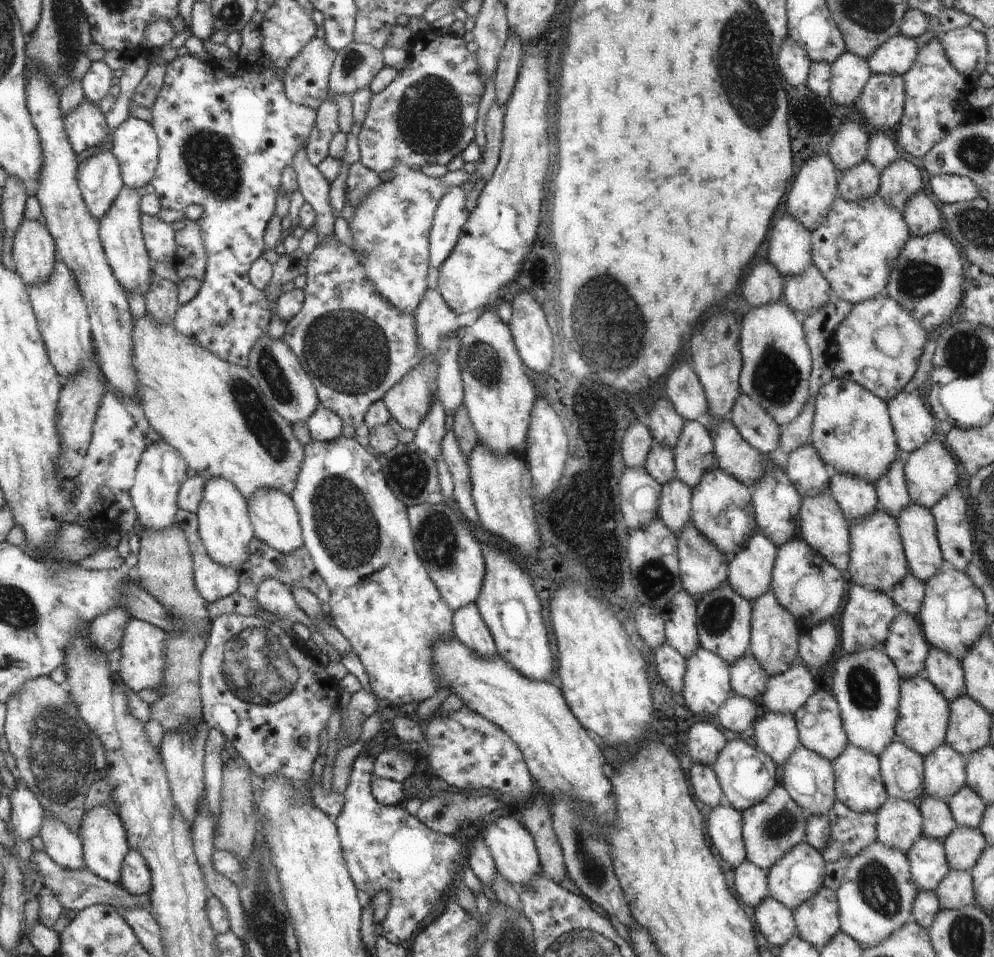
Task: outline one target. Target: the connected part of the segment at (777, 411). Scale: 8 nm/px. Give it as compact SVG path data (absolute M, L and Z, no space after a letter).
M780 300L751 308L740 322L740 390L772 416L781 428L804 410L809 397L812 357L800 319L784 300Z

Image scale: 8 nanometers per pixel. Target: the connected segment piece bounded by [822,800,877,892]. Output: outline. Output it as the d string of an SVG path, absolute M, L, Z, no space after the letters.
M836 800L827 814L827 819L830 823L831 835L827 842L828 849L822 854L825 862L823 886L835 892L838 890L841 879L844 878L844 871L848 868L852 857L877 840L876 817L871 812L854 812Z

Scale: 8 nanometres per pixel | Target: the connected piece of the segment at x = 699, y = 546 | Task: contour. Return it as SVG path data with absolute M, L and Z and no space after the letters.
M690 522L677 536L677 551L679 558L680 578L683 590L696 600L700 600L705 594L727 584L728 560L726 555L712 544Z

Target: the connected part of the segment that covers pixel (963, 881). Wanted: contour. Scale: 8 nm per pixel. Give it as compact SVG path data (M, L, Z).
M950 869L935 890L943 909L961 909L977 905L970 873Z

